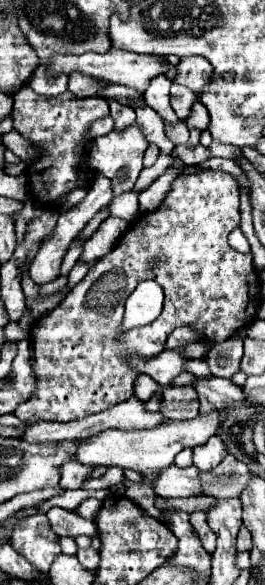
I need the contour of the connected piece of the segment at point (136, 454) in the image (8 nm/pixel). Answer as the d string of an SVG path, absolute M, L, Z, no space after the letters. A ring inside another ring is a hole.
M212 412L206 416L196 416L192 420L166 420L160 422L154 428L148 430L110 430L110 432L102 432L98 436L92 436L88 440L82 440L78 444L78 456L76 460L80 460L82 464L92 464L92 466L118 466L118 468L132 468L136 472L144 474L144 480L148 484L148 506L142 506L142 510L146 510L152 518L154 512L158 512L154 508L154 490L150 490L150 480L154 480L154 476L162 470L168 468L174 462L174 456L184 450L184 448L194 448L194 446L202 446L208 442L210 436L216 434L216 430L220 428L220 424L224 422L224 414L222 412Z

